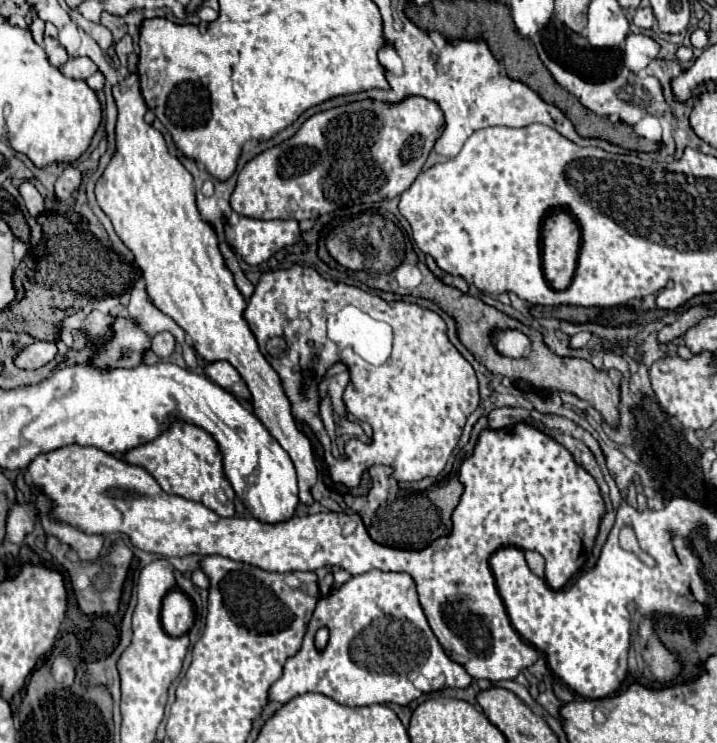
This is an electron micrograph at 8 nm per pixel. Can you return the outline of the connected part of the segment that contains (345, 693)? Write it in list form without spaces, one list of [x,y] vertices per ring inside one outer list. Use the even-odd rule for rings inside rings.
[[[369,571],[319,599],[303,647],[295,657],[287,659],[283,677],[271,687],[269,699],[287,703],[297,695],[315,691],[349,707],[373,703],[409,705],[413,699],[421,697],[413,681],[423,669],[443,673],[447,677],[447,687],[469,687],[473,681],[463,665],[447,657],[433,635],[419,603],[413,577],[407,573]],[[323,625],[329,627],[331,637],[325,651],[317,653],[313,637]]]

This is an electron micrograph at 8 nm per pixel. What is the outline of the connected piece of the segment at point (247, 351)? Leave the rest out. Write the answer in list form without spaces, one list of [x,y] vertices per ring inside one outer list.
[[[129,75],[125,79],[125,83],[129,85],[129,93],[121,93],[117,85],[113,87],[113,97],[117,103],[115,153],[95,185],[97,203],[105,211],[105,215],[111,219],[115,233],[121,237],[121,241],[133,251],[135,263],[143,271],[143,279],[147,283],[147,295],[157,305],[157,309],[161,309],[165,315],[169,315],[193,339],[195,351],[207,363],[225,359],[241,373],[243,381],[247,383],[247,387],[253,395],[253,413],[261,419],[261,423],[269,429],[269,433],[279,441],[279,445],[289,453],[289,457],[297,469],[297,475],[299,475],[299,499],[301,499],[301,503],[309,505],[309,503],[313,503],[311,487],[317,481],[317,467],[313,463],[309,439],[297,429],[295,419],[291,415],[291,405],[283,393],[279,375],[267,363],[267,359],[261,355],[261,351],[257,347],[257,339],[251,333],[251,329],[243,317],[247,301],[237,291],[237,287],[233,283],[233,275],[225,267],[221,251],[217,247],[215,231],[209,227],[209,223],[205,223],[199,217],[199,211],[195,205],[195,185],[193,185],[191,173],[181,165],[181,161],[177,157],[169,155],[163,135],[143,121],[147,105],[143,101],[143,95],[139,89],[139,77]]]

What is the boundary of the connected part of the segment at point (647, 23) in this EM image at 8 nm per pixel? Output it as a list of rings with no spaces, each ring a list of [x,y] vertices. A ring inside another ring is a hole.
[[[645,7],[645,9],[637,9],[635,15],[633,15],[633,23],[639,27],[639,29],[651,29],[653,23],[655,23],[655,15],[651,11],[651,7]]]

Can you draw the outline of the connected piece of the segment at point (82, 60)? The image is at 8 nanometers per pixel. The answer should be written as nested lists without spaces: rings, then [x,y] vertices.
[[[71,57],[65,67],[61,67],[61,71],[73,79],[86,80],[95,71],[97,71],[97,65],[89,59],[89,57]]]

